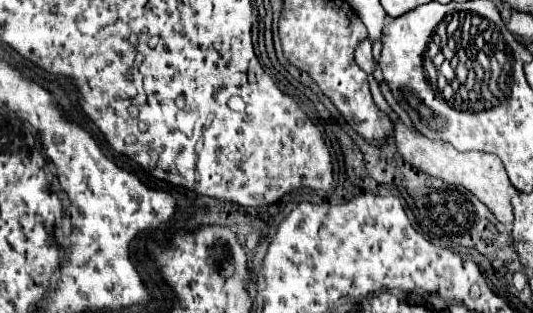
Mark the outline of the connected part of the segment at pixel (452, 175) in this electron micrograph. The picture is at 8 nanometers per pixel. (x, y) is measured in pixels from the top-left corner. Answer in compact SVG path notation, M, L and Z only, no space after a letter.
M401 119L395 121L393 137L395 137L395 143L397 143L397 153L407 163L411 163L413 167L417 167L419 171L423 171L427 175L433 175L433 177L443 179L445 183L465 187L481 203L485 203L501 223L511 223L513 221L509 197L515 193L515 189L509 183L507 173L505 173L501 161L495 155L489 155L489 153L483 153L483 151L467 151L467 153L461 153L453 145L449 145L449 143L433 141L433 139L425 137L417 129L409 129Z

